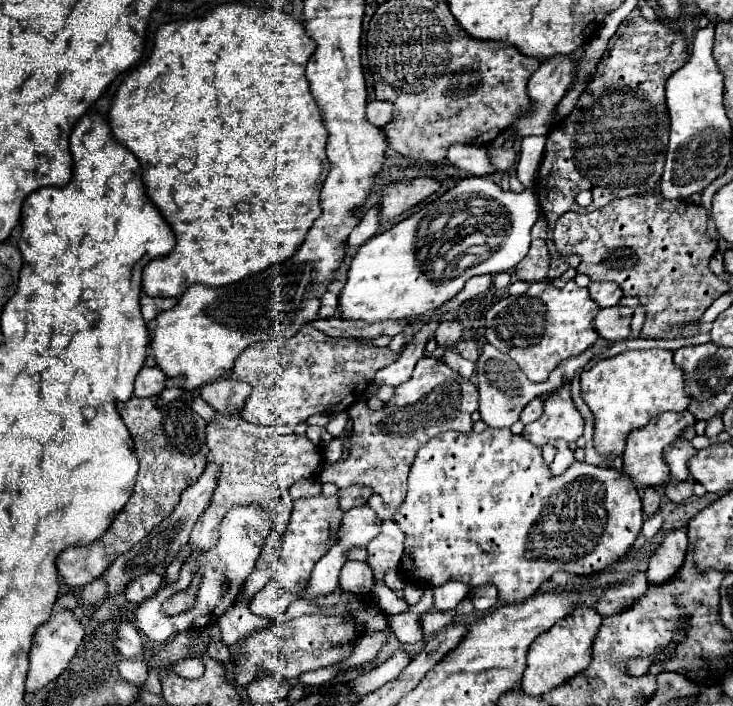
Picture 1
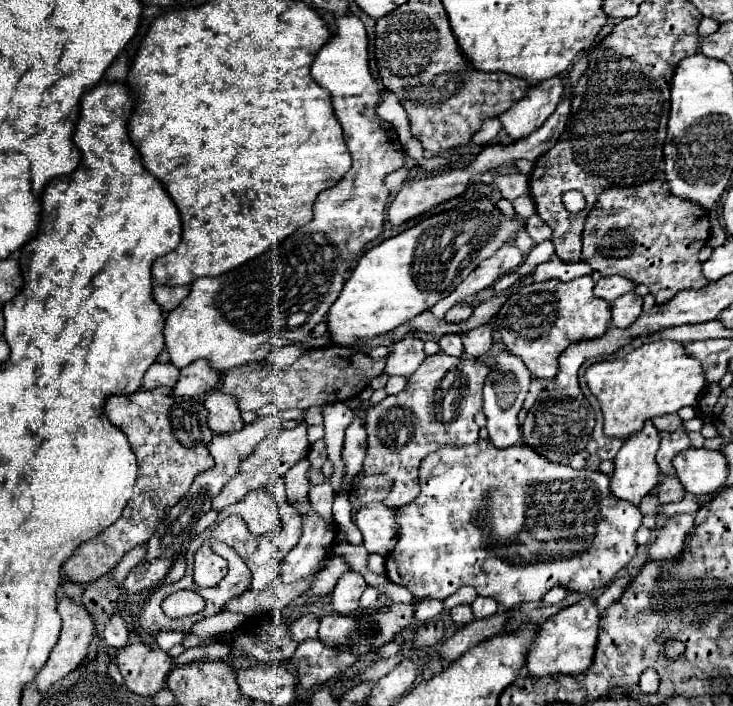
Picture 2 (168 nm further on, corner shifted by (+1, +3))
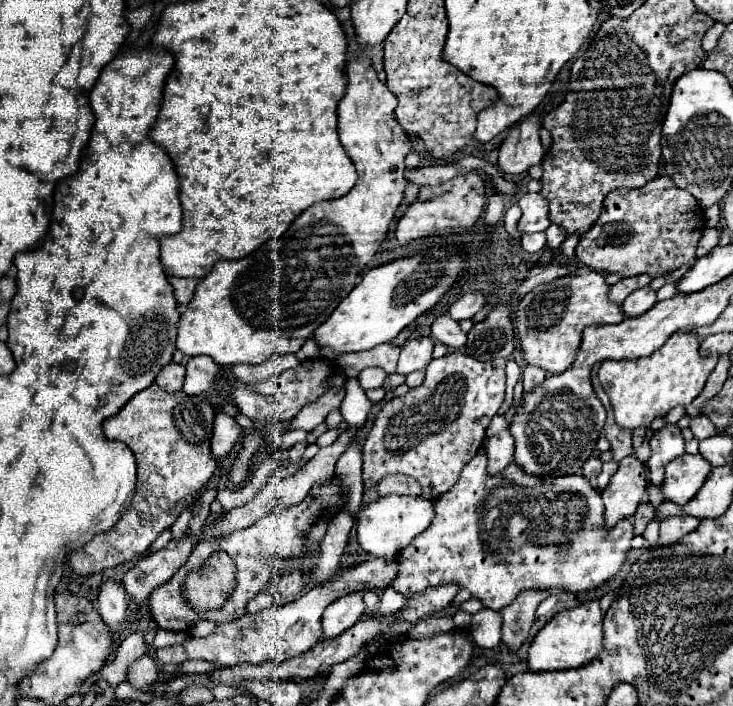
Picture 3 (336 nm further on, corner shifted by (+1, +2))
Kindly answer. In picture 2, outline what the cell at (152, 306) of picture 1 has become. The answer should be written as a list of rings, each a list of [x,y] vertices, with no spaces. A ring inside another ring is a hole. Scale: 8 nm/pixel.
[[[155,284],[153,294],[155,294],[155,302],[163,308],[163,312],[171,312],[189,294],[189,286],[159,286],[159,284]]]

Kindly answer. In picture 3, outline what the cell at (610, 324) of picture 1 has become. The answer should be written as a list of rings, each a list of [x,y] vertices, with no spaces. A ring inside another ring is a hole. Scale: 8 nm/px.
[[[643,287],[643,289],[631,293],[631,295],[625,299],[623,305],[621,305],[621,309],[623,309],[625,317],[639,317],[639,315],[643,315],[645,311],[649,311],[655,303],[657,303],[655,291],[651,291],[649,287]]]

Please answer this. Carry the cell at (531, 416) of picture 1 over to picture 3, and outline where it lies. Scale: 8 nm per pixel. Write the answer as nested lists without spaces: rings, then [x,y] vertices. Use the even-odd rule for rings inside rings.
[[[525,367],[523,369],[523,387],[525,387],[525,391],[529,393],[529,391],[533,391],[539,383],[543,383],[545,381],[545,373],[543,373],[543,369],[535,369],[535,367]]]

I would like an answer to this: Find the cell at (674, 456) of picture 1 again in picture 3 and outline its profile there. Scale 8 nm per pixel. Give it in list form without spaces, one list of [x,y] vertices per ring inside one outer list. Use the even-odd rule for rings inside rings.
[[[667,423],[663,429],[655,431],[651,437],[651,457],[647,461],[651,483],[661,485],[665,477],[665,465],[683,453],[685,453],[685,441],[677,425]]]

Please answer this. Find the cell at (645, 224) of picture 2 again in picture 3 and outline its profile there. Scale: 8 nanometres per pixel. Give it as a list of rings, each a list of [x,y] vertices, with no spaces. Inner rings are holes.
[[[655,177],[647,185],[639,189],[617,189],[611,191],[605,201],[599,219],[595,225],[581,237],[575,253],[581,263],[591,267],[599,273],[615,273],[619,277],[635,277],[647,273],[649,277],[663,277],[671,271],[677,271],[679,267],[693,267],[697,261],[695,249],[699,239],[703,237],[705,227],[705,213],[701,205],[691,197],[691,193],[679,189],[673,185],[669,177]]]

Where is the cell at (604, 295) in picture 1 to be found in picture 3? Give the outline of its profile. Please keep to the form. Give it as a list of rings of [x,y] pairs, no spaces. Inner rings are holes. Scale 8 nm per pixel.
[[[647,275],[627,277],[627,279],[621,279],[621,281],[613,283],[613,285],[609,287],[609,295],[607,295],[607,297],[609,297],[613,303],[621,305],[629,293],[633,293],[633,291],[637,291],[637,289],[641,289],[641,287],[647,287],[649,283],[651,283],[651,277],[647,277]]]

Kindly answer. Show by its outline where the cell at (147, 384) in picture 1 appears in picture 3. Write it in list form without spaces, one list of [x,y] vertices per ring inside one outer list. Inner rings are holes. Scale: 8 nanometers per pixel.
[[[171,363],[171,365],[165,365],[159,375],[155,377],[155,383],[169,391],[169,393],[175,393],[181,389],[183,385],[183,379],[185,379],[185,367],[183,365],[177,365],[177,363]]]

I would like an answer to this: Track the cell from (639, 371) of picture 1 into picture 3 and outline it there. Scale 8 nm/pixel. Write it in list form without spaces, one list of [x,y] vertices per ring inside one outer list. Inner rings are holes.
[[[673,333],[663,347],[637,361],[603,361],[599,383],[611,399],[615,423],[623,429],[647,427],[655,417],[667,415],[677,405],[689,405],[705,387],[707,377],[717,365],[717,357],[699,355],[699,337],[693,333]]]

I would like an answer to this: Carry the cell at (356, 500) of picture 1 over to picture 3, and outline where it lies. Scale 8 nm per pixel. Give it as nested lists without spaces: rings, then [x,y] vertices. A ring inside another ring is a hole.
[[[387,475],[375,485],[375,491],[379,497],[393,495],[393,493],[397,495],[419,495],[421,493],[419,483],[407,475]]]

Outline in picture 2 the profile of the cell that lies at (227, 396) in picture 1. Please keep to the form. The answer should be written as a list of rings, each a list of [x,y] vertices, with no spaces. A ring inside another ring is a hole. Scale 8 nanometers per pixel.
[[[213,390],[205,400],[205,408],[209,410],[207,420],[209,420],[209,428],[215,436],[235,432],[245,426],[241,412],[237,408],[237,400],[229,394]]]

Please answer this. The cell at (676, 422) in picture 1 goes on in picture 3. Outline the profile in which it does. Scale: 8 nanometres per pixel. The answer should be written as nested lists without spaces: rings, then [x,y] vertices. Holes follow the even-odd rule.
[[[635,455],[621,459],[617,473],[611,477],[609,485],[601,491],[607,527],[615,525],[623,517],[631,517],[637,505],[643,501],[645,491],[647,491],[645,465]]]

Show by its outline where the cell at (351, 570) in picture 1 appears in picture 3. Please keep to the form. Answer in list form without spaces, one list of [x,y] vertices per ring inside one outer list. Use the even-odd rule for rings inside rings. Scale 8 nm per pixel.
[[[359,591],[347,593],[331,603],[323,613],[323,637],[337,637],[347,631],[365,613],[365,603]]]

